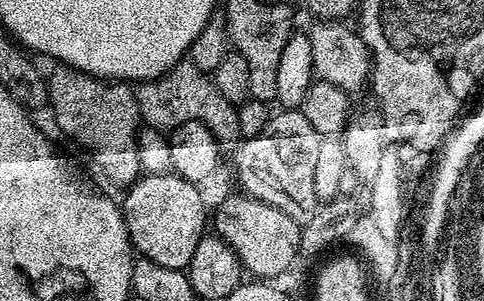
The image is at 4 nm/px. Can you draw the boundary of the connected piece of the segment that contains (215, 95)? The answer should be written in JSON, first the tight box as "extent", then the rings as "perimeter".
{"extent":[137,59,243,151],"perimeter":[[[183,59],[162,77],[155,81],[144,81],[137,86],[138,115],[149,128],[173,131],[184,123],[204,123],[218,140],[219,146],[233,151],[243,140],[240,119],[235,105],[216,87],[213,76],[202,73],[189,60]]]}

